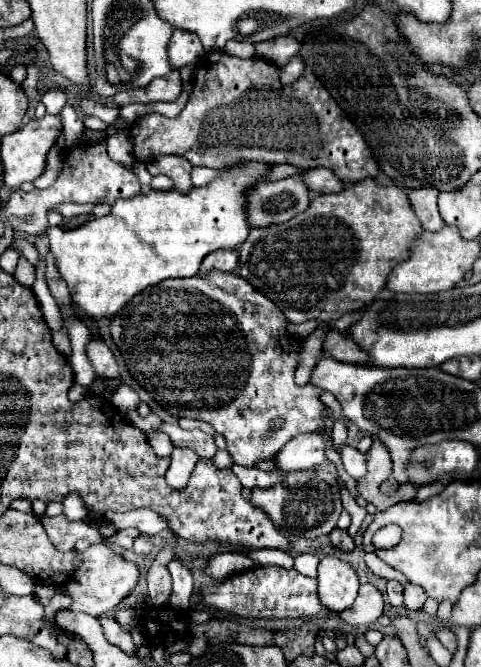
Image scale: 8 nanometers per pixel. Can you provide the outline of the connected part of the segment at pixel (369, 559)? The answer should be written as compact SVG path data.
M374 552L365 553L364 561L368 569L380 577L386 578L387 580L395 579L402 586L404 586L407 581L402 573L386 565Z

